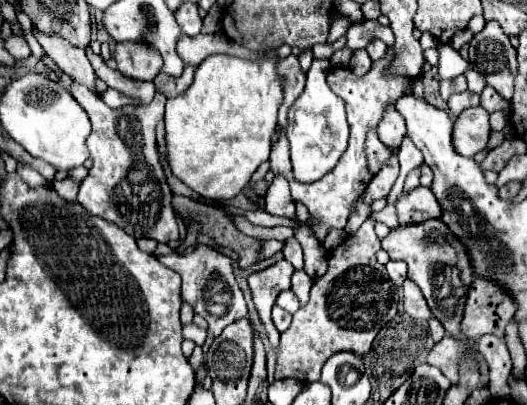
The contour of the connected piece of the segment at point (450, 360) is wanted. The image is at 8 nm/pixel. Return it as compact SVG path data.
M445 335L441 343L437 343L431 353L427 355L427 363L429 365L435 365L437 369L441 369L441 373L451 381L451 383L457 383L459 379L459 373L457 373L457 363L459 359L463 357L463 343Z

